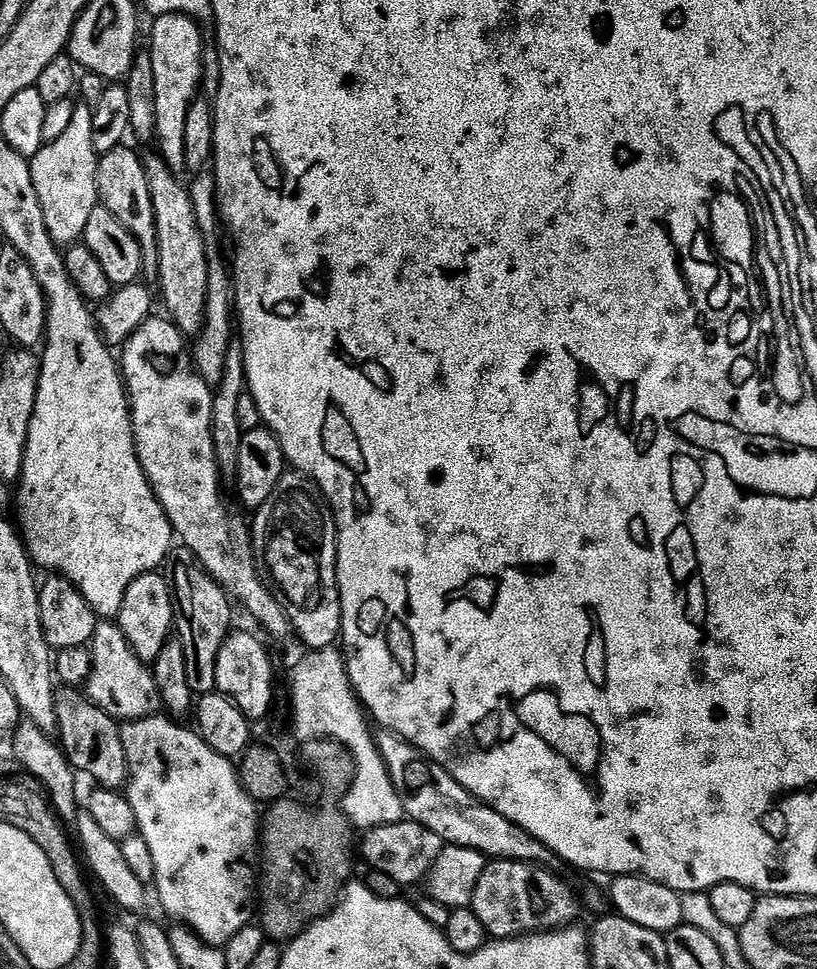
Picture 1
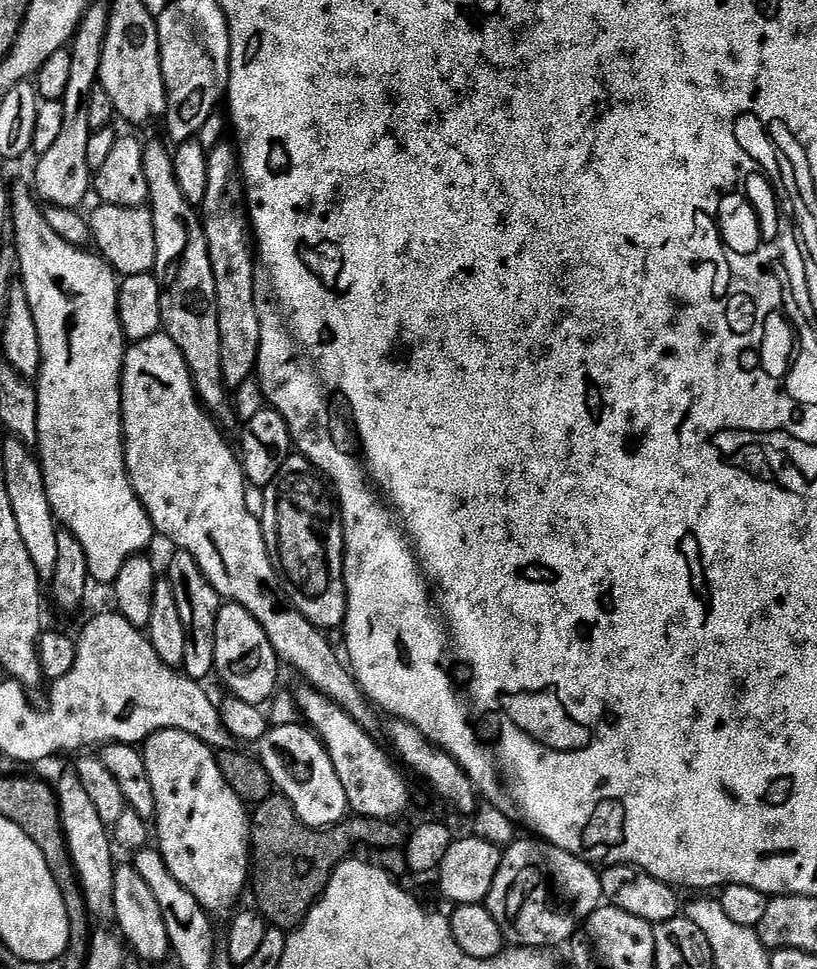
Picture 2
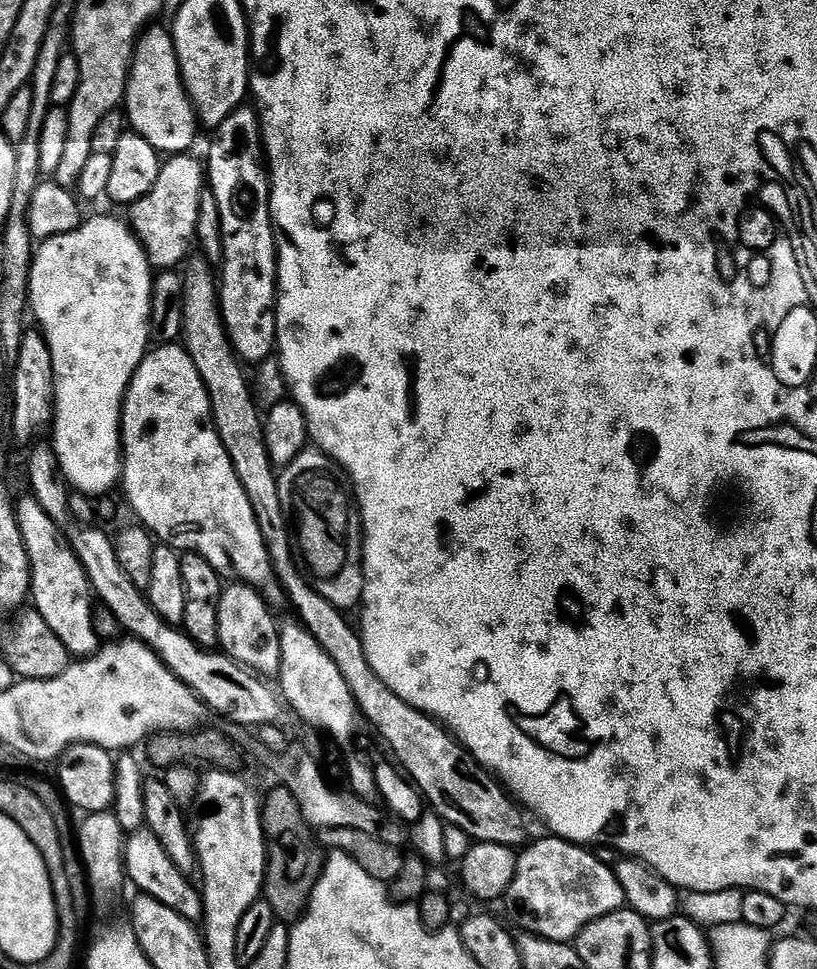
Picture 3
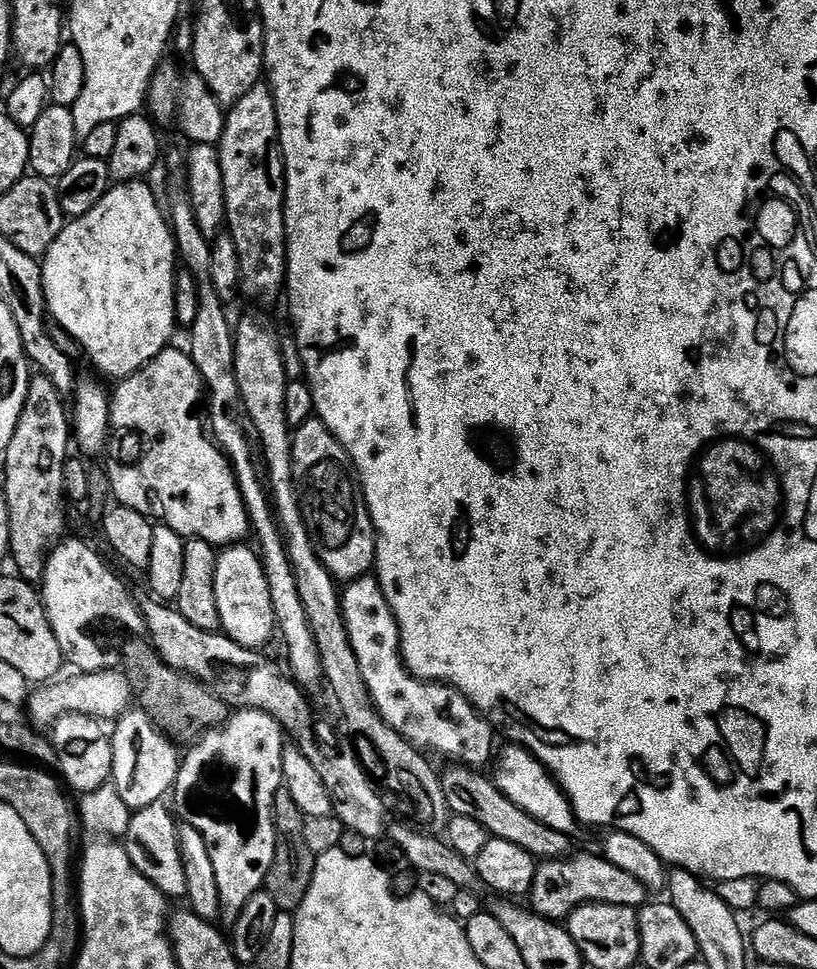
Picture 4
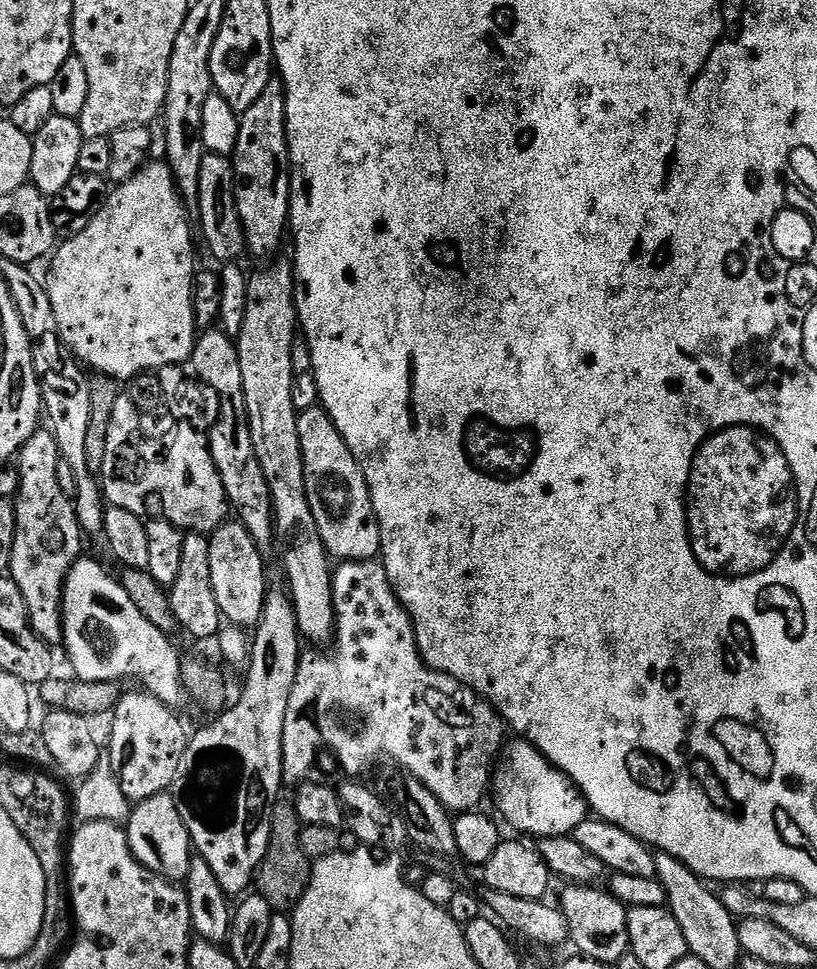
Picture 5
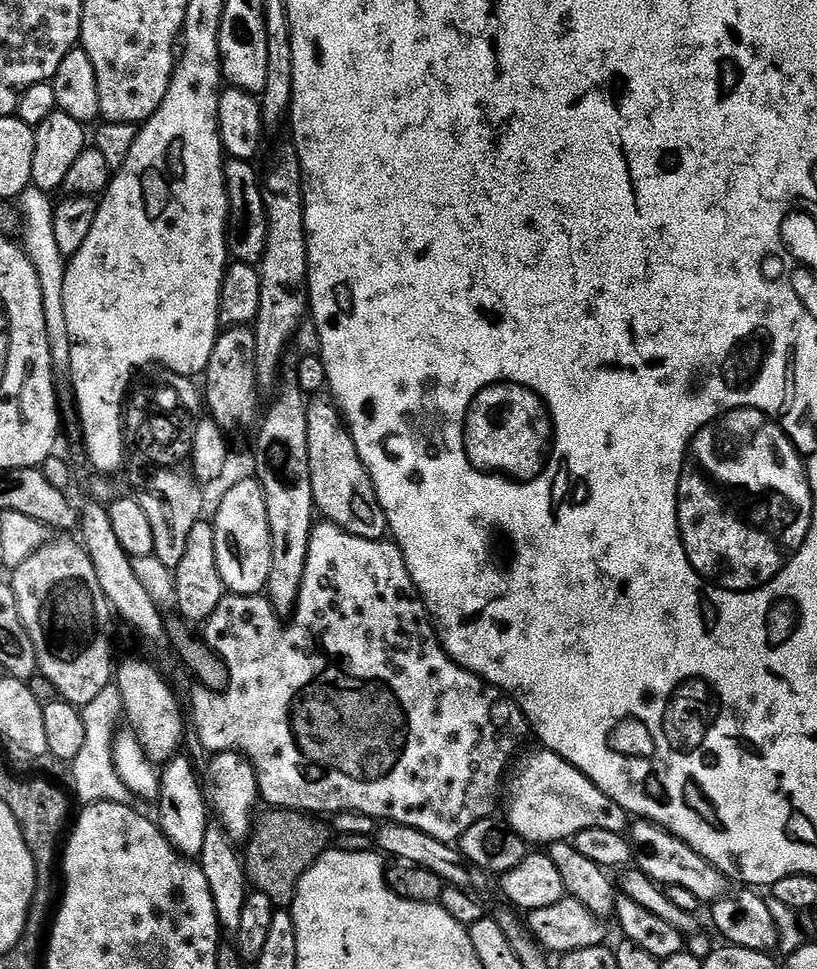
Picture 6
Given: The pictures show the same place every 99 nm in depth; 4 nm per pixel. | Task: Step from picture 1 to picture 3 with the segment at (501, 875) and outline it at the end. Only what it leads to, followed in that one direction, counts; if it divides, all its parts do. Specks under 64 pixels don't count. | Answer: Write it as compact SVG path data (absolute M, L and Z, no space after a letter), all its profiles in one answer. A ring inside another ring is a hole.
M551 834L545 837L532 845L529 843L517 855L516 873L508 887L506 900L523 931L542 939L569 943L575 941L577 934L590 922L621 911L625 907L624 891L615 871L607 868L598 857L591 856L587 847ZM564 868L572 868L573 876L564 876Z

